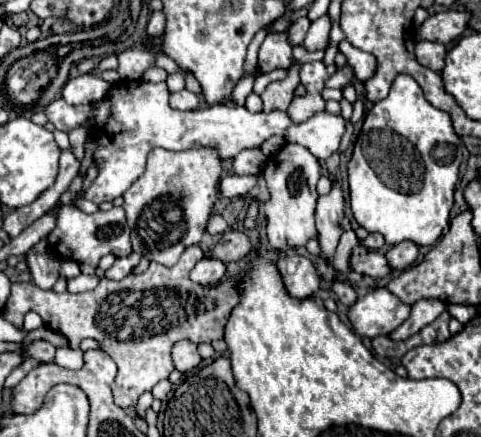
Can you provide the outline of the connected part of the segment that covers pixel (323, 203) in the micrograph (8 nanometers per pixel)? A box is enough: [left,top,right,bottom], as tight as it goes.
[315,184,343,262]

